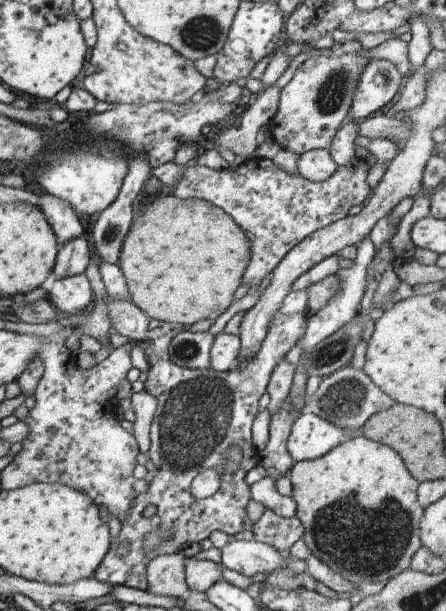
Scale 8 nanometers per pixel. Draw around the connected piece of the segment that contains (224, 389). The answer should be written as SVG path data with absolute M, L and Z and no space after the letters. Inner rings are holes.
M307 309L301 310L295 315L285 315L281 313L281 310L277 310L277 313L273 315L271 319L271 325L257 355L253 359L245 359L238 363L235 368L229 369L225 372L217 372L211 367L209 369L191 369L186 367L179 367L175 365L168 355L169 344L174 335L177 335L180 331L195 327L191 325L170 324L161 320L150 320L147 327L147 335L143 341L130 341L139 345L144 351L147 363L149 364L149 370L144 375L144 390L148 391L157 399L158 405L155 410L155 417L153 423L149 428L150 433L150 451L149 457L157 468L157 473L154 477L148 478L149 491L147 493L137 494L135 501L133 501L133 507L129 509L129 517L123 521L121 525L121 531L119 535L114 538L113 543L110 544L107 555L101 561L101 565L95 571L95 579L103 583L108 583L112 586L123 586L125 583L125 575L129 573L129 569L125 567L125 557L129 557L131 553L131 545L141 545L141 551L145 549L145 537L148 533L153 533L157 530L163 530L169 532L172 530L171 543L166 545L159 545L155 549L146 551L145 554L145 566L148 567L148 563L158 556L160 553L175 553L180 546L185 543L199 543L203 541L212 531L216 533L222 532L224 536L235 535L237 533L252 529L254 522L251 521L249 515L247 515L246 505L249 503L250 486L245 481L245 476L249 471L260 463L261 454L254 447L252 443L252 423L257 417L259 409L259 399L266 392L266 387L270 381L271 373L273 369L277 367L277 363L284 359L288 351L293 349L293 346L301 335L306 333L305 327L310 318L309 311ZM233 446L237 447L241 451L243 459L239 463L239 469L235 473L227 473L221 481L221 487L219 491L207 497L205 499L197 499L191 493L191 484L193 479L197 477L197 474L209 467L215 467L216 469L228 472L229 469L225 469L225 453L229 451ZM154 506L156 512L151 517L145 517L143 512L146 508ZM121 542L129 543L129 549L125 554L125 557L118 555L117 543Z

